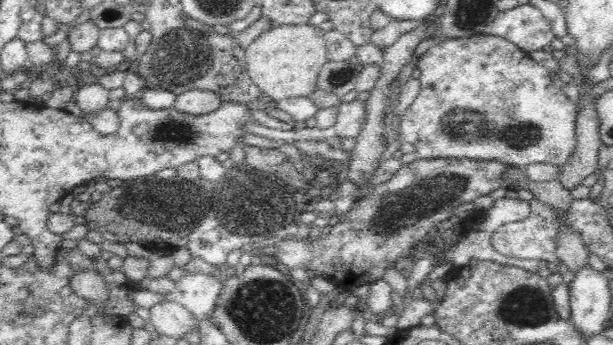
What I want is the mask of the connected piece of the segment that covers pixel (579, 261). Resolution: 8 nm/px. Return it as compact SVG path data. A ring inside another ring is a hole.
M566 224L559 231L557 256L574 276L588 263L588 252L586 252L582 240Z

